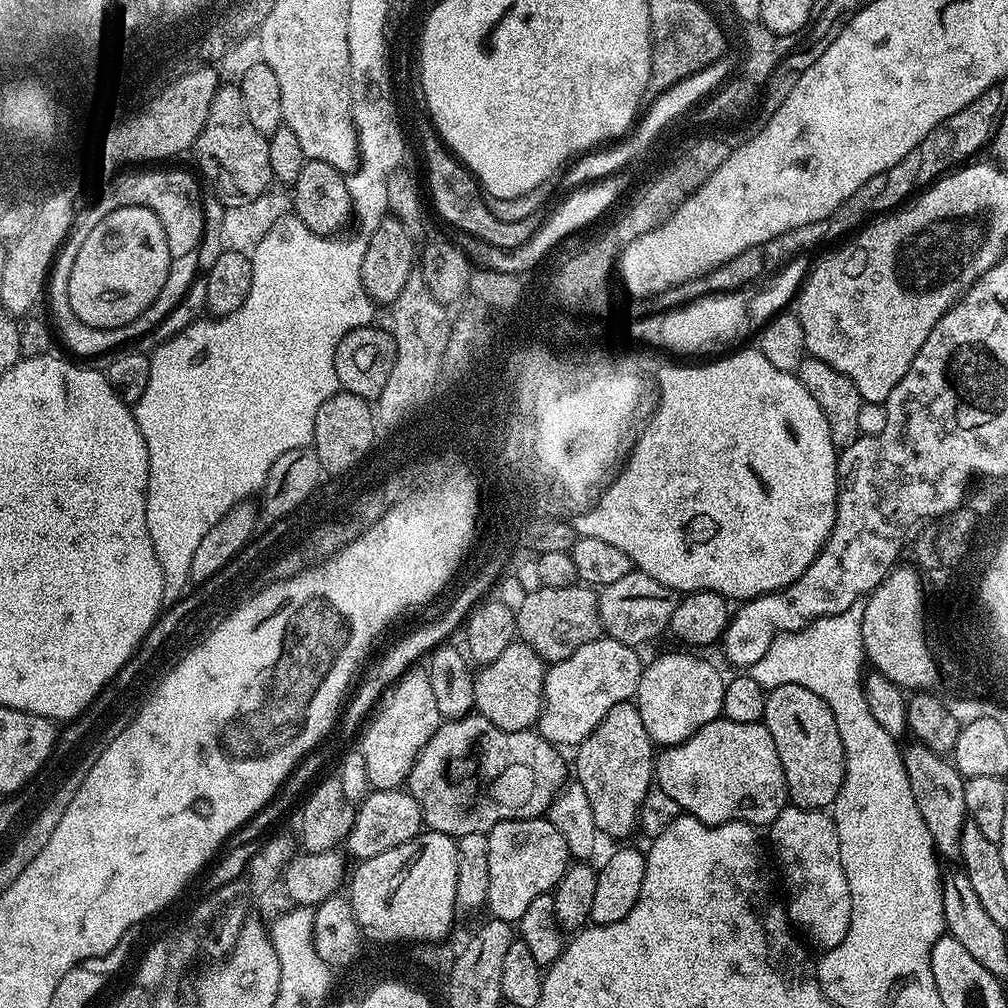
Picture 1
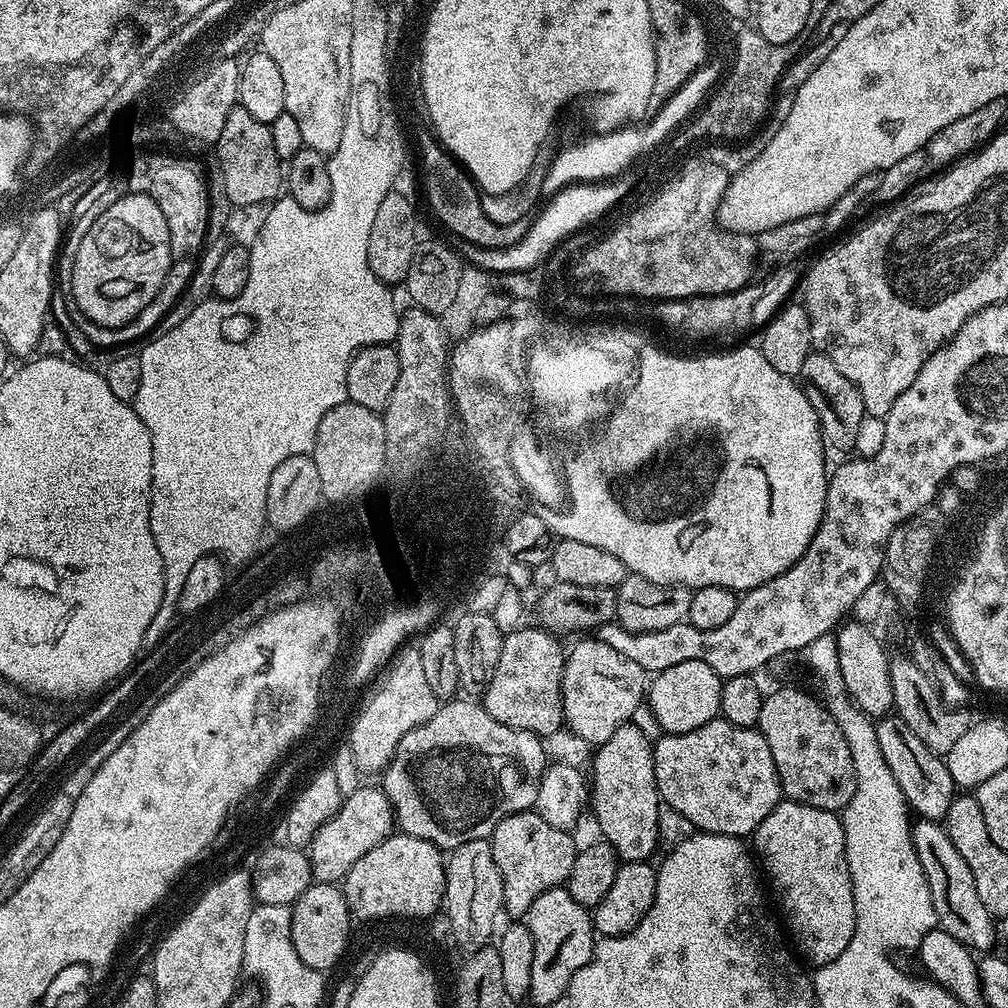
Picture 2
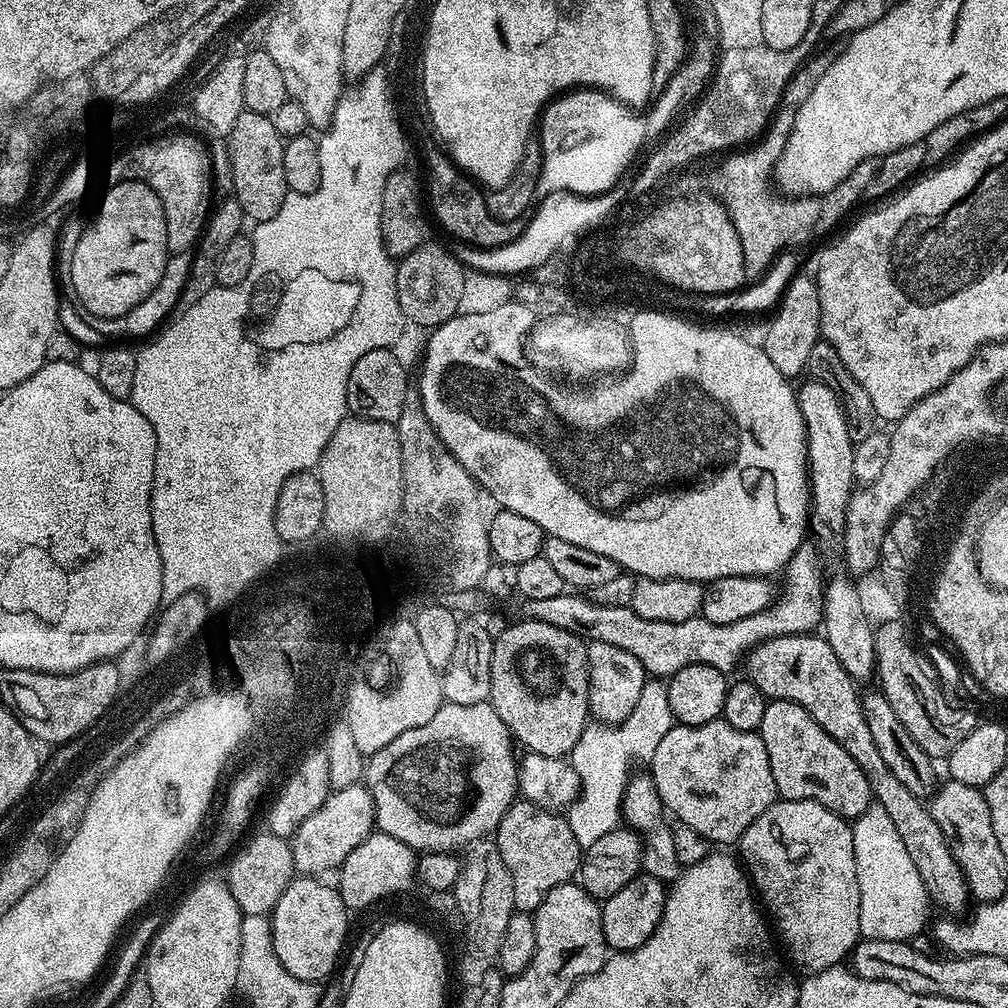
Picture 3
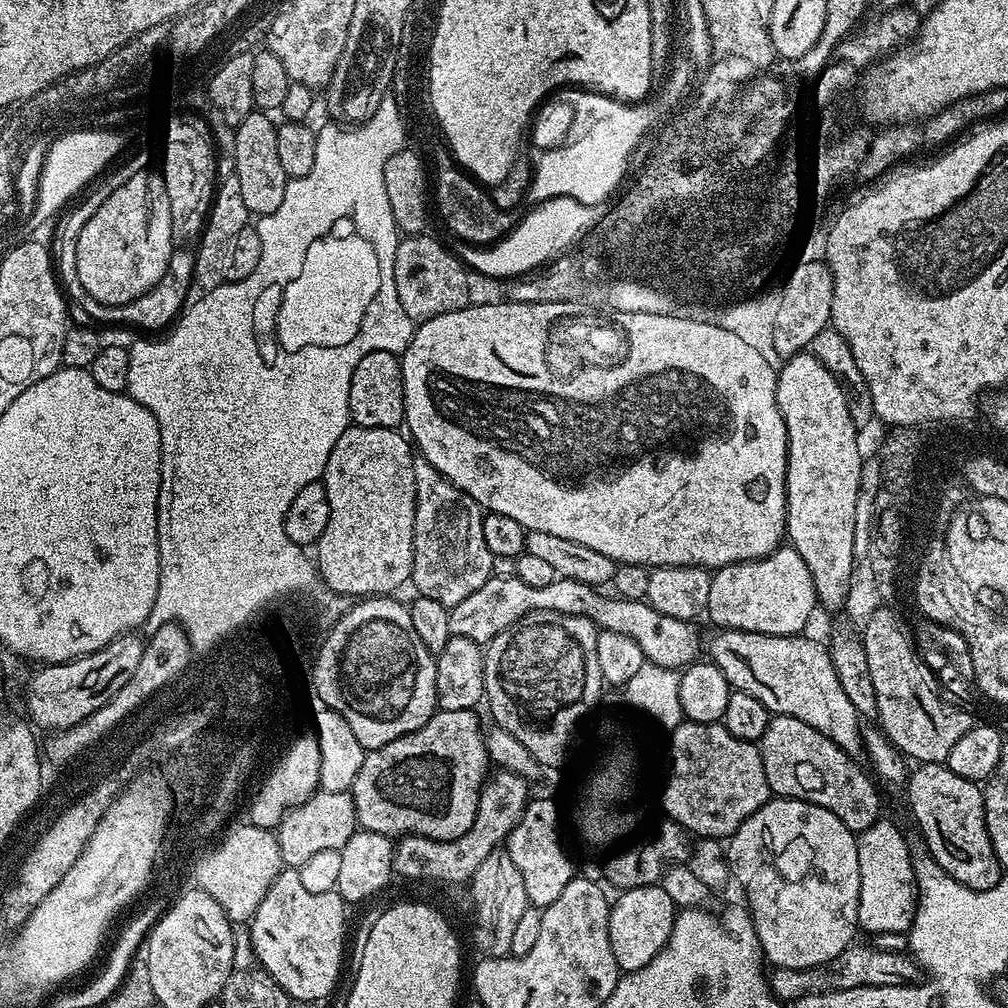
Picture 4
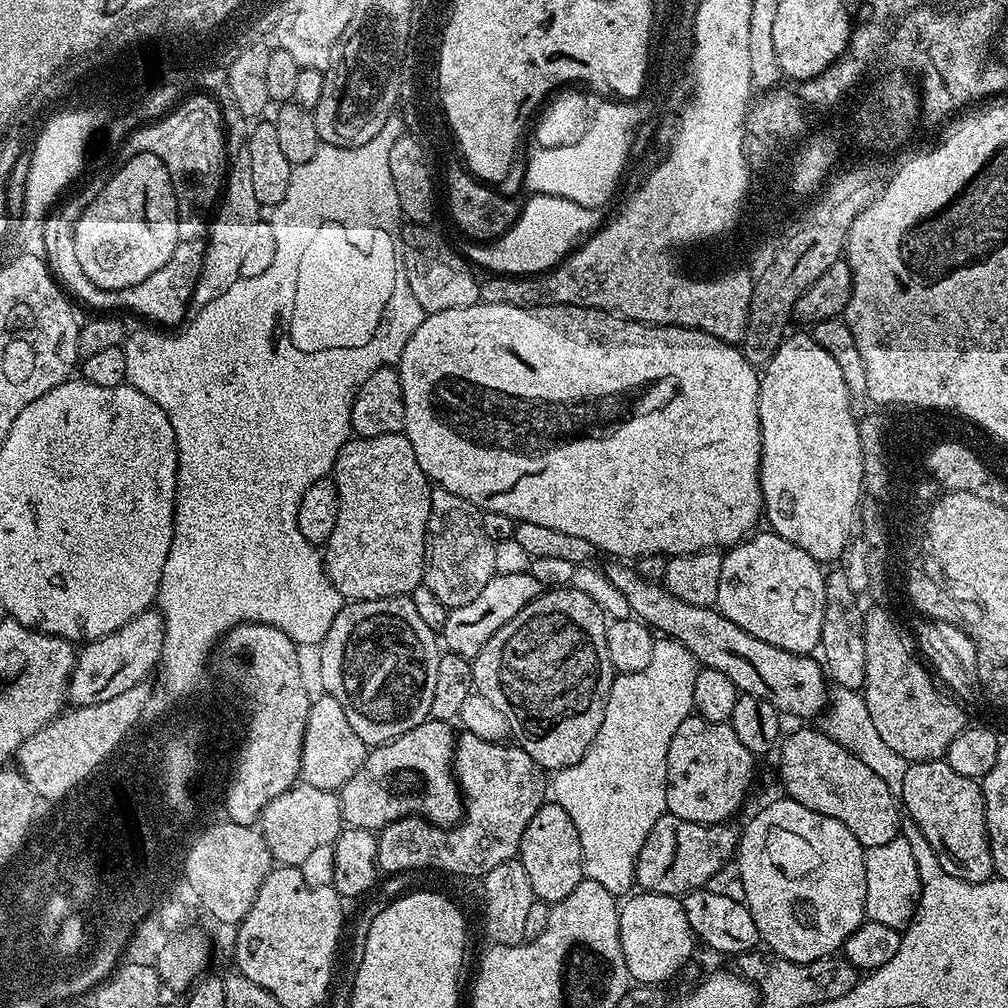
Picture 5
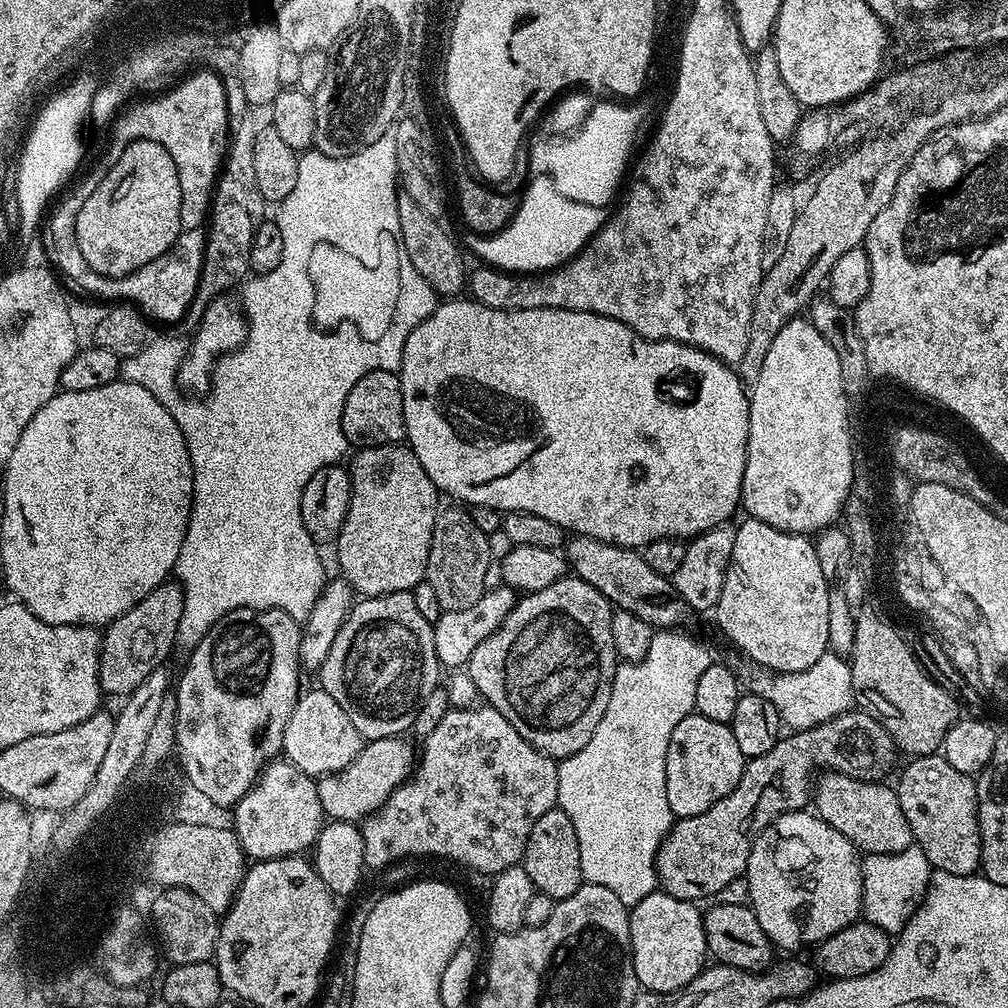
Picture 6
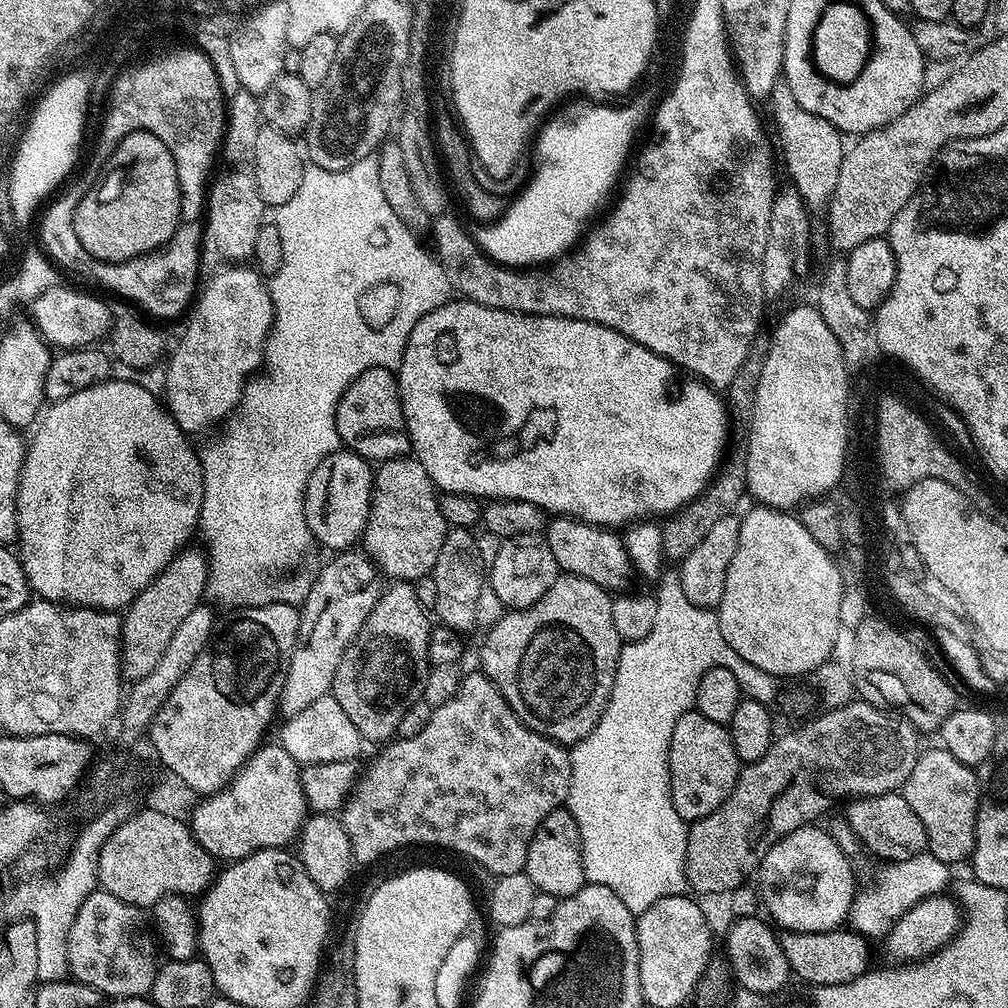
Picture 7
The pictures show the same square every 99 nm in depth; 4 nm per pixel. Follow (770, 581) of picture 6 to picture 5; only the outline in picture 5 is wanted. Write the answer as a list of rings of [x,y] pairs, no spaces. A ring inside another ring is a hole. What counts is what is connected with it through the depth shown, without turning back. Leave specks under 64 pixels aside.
[[[771,530],[757,531],[748,539],[729,547],[723,553],[723,557],[722,574],[718,578],[720,596],[715,602],[719,612],[730,618],[734,626],[742,626],[746,634],[762,638],[762,642],[770,642],[770,646],[778,646],[799,656],[815,653],[820,646],[824,613],[825,573],[820,572],[821,565],[818,561],[810,554],[806,554],[806,550],[794,546],[794,542],[786,542],[786,538]]]

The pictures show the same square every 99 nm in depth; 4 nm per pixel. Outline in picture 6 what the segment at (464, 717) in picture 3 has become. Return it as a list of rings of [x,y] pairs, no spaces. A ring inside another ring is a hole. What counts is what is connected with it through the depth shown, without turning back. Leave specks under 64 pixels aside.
[[[403,735],[387,736],[377,740],[369,740],[364,749],[340,772],[331,772],[316,780],[318,802],[322,802],[322,810],[328,820],[363,821],[365,816],[377,812],[390,798],[392,791],[403,784],[412,774],[418,759],[417,749]]]

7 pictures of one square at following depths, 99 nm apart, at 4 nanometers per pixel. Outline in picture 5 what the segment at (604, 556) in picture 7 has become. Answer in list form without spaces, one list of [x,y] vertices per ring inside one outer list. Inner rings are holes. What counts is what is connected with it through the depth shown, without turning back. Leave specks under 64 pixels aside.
[[[612,562],[608,568],[608,580],[613,590],[620,592],[621,598],[628,603],[632,611],[629,613],[667,639],[686,646],[686,650],[694,654],[697,665],[722,670],[722,674],[726,674],[743,695],[760,696],[782,714],[788,715],[789,712],[792,716],[816,718],[825,711],[830,684],[819,659],[770,646],[770,642],[762,642],[762,638],[746,634],[742,626],[734,626],[734,622],[730,622],[730,618],[723,616],[715,607],[690,606],[690,602],[674,598],[663,583],[649,584],[646,578],[636,573],[635,567],[628,565],[627,568],[624,564],[627,563]]]

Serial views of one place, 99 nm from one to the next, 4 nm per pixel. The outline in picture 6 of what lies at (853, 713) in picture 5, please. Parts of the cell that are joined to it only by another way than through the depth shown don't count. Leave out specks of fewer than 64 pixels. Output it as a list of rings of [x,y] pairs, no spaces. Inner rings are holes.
[[[826,651],[818,662],[814,662],[814,666],[797,672],[773,672],[770,668],[743,663],[735,665],[737,680],[751,695],[766,698],[766,702],[774,705],[785,729],[801,732],[825,724],[830,718],[844,712],[853,711],[852,666],[839,652]]]

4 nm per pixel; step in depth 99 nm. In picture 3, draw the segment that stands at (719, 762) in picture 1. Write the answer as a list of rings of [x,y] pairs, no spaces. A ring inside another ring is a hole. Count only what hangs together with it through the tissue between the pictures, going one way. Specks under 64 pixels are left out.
[[[722,718],[705,724],[677,723],[658,742],[650,767],[661,805],[672,811],[679,823],[698,830],[716,846],[735,845],[746,826],[778,799],[770,758],[759,731],[734,730]]]

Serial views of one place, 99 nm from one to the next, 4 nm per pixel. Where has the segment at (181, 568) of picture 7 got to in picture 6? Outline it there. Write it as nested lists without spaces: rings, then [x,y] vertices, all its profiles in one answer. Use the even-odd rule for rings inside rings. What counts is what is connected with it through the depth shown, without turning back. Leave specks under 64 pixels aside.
[[[179,583],[159,584],[142,602],[103,629],[100,642],[100,691],[127,698],[155,668],[165,663],[171,648],[177,647],[178,622],[182,618],[184,591]]]

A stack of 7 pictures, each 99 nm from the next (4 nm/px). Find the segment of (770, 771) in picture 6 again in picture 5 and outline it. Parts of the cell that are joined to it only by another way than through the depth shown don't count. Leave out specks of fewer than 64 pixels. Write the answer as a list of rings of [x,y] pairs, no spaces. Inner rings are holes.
[[[671,814],[660,816],[636,858],[636,884],[645,892],[677,898],[705,887],[736,855],[738,832],[732,826],[728,822],[709,825],[686,822],[686,818]]]

